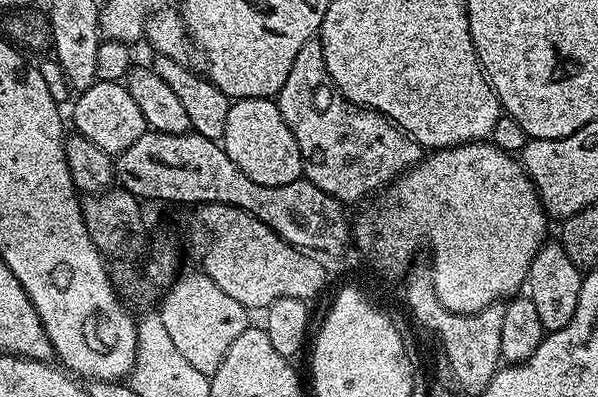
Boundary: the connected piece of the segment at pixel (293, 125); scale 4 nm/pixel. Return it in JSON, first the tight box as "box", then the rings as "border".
{"box":[278,39,426,203],"border":[[[319,39],[302,43],[302,51],[298,51],[298,56],[294,58],[294,67],[290,67],[290,75],[286,75],[286,83],[279,91],[278,104],[282,119],[286,119],[300,148],[303,176],[310,183],[314,183],[314,187],[326,191],[341,203],[360,201],[375,189],[383,190],[400,174],[416,167],[426,156],[424,146],[400,130],[393,121],[372,109],[355,105],[336,90],[335,83],[326,71],[326,59],[322,55],[322,43]]]}

